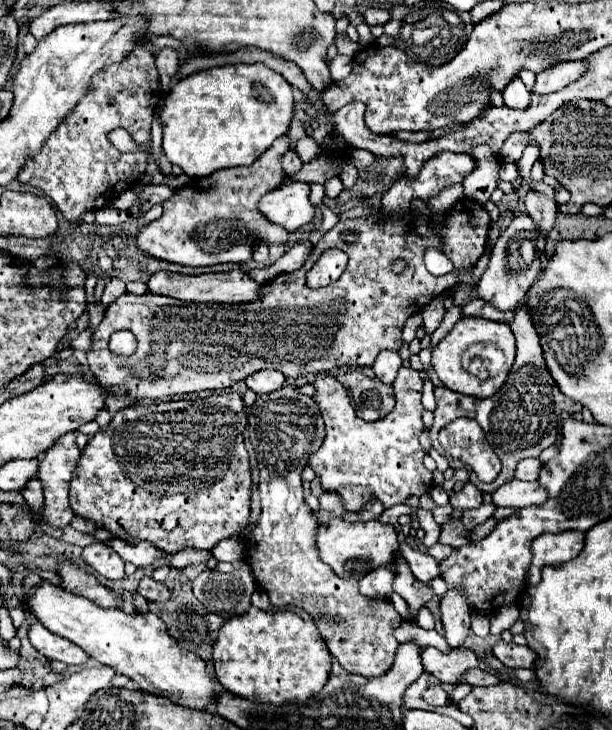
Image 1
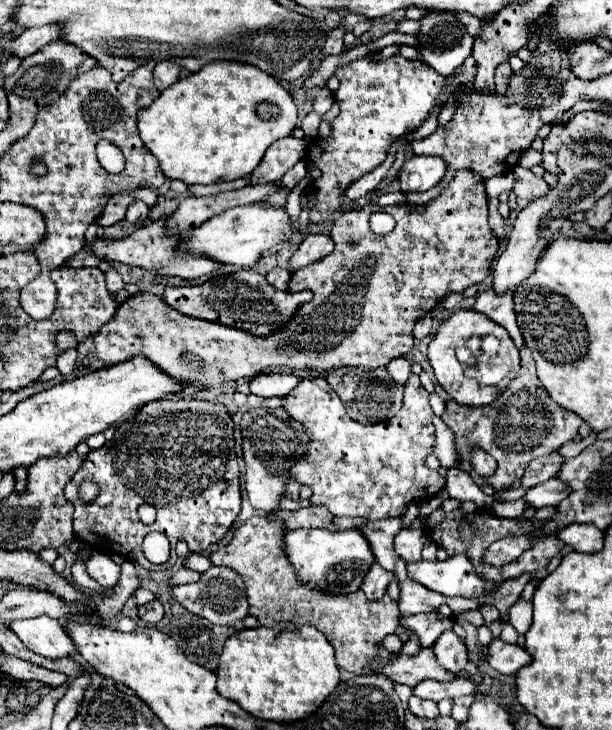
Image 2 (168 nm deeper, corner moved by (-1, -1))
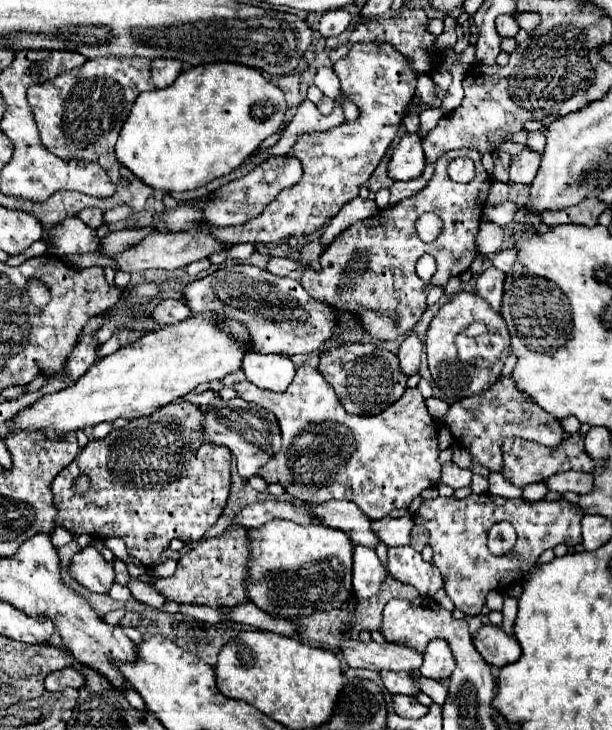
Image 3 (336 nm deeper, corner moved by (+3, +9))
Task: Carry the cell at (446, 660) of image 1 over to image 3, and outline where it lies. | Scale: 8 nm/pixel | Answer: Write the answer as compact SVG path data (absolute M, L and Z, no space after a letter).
M345 642L341 652L351 668L369 668L369 670L419 670L423 664L423 654L401 642L377 644L377 642Z

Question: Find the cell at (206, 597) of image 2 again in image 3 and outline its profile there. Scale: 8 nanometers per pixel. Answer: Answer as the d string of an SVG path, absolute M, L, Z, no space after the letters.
M129 578L127 588L131 590L131 594L133 594L137 600L141 600L141 602L145 602L145 604L151 604L153 608L163 608L163 606L169 602L169 598L167 598L163 592L159 592L159 590L155 588L155 584L143 582L143 580L139 580L139 578Z

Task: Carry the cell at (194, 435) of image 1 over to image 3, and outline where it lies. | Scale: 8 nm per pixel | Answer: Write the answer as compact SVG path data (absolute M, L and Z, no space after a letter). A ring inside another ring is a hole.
M181 400L163 406L145 418L135 418L119 430L111 430L103 440L91 440L71 466L61 470L53 480L53 502L57 502L57 508L61 510L61 514L57 514L57 526L73 534L89 534L101 540L113 536L123 538L129 556L137 558L143 566L157 564L161 552L173 538L179 538L185 544L199 542L223 514L231 486L231 454L225 446L203 442L203 420L205 414L199 406ZM79 474L91 478L91 490L85 496L75 496L71 492L71 484Z

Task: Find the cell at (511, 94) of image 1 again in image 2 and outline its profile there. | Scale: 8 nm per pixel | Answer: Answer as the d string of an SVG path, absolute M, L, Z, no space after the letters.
M501 62L497 68L495 68L495 86L497 86L497 92L505 92L507 90L507 84L509 84L509 76L513 74L509 62Z

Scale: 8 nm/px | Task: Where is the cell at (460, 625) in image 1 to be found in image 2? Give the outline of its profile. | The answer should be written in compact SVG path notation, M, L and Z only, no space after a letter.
M451 630L445 632L433 646L433 652L437 656L437 662L447 672L453 672L455 676L465 670L467 666L467 646L459 640L459 636Z

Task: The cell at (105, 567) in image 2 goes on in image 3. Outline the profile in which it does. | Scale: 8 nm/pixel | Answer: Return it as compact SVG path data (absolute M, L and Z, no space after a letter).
M87 546L73 556L71 574L93 592L107 592L107 588L115 580L113 564L105 560L93 546Z

